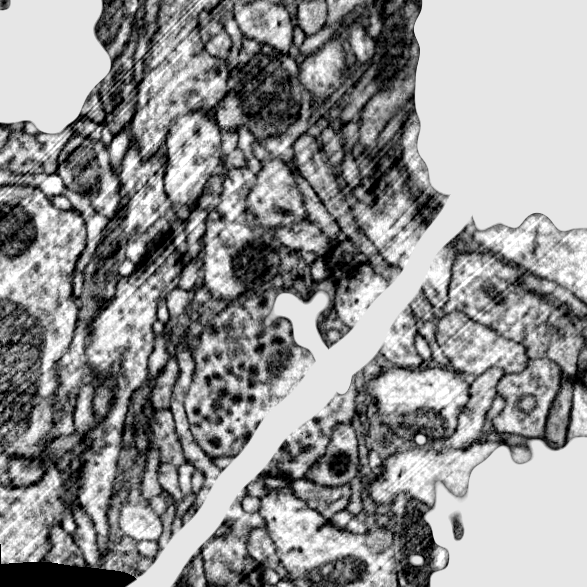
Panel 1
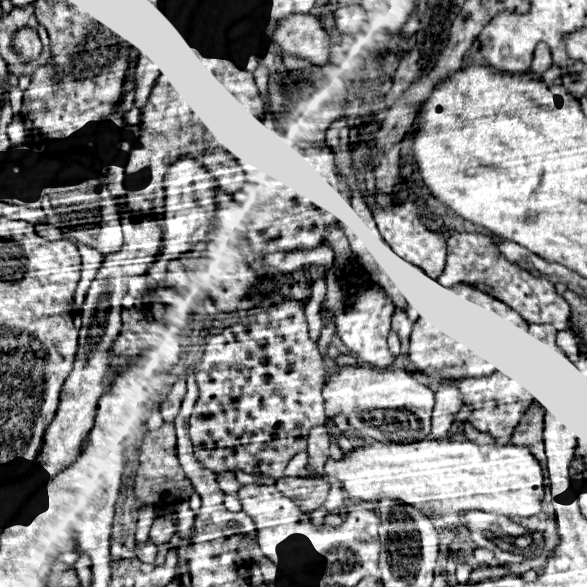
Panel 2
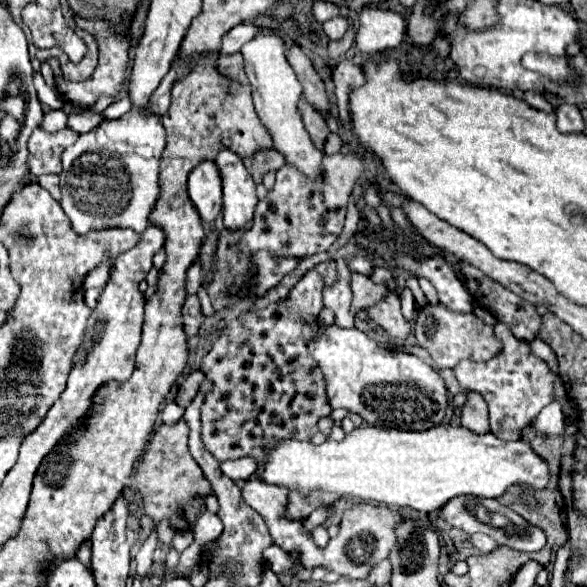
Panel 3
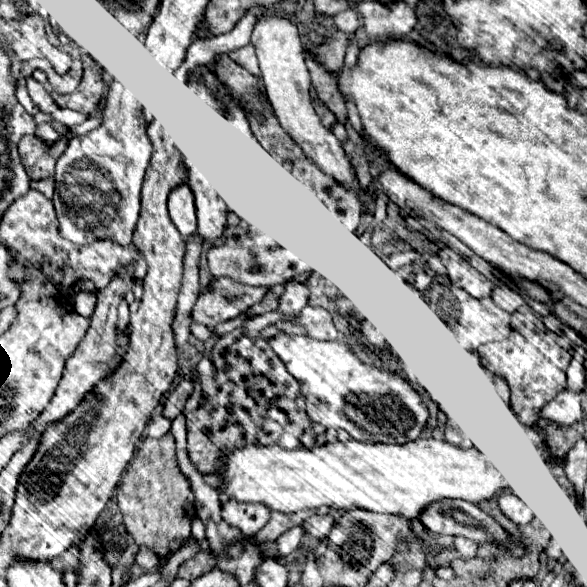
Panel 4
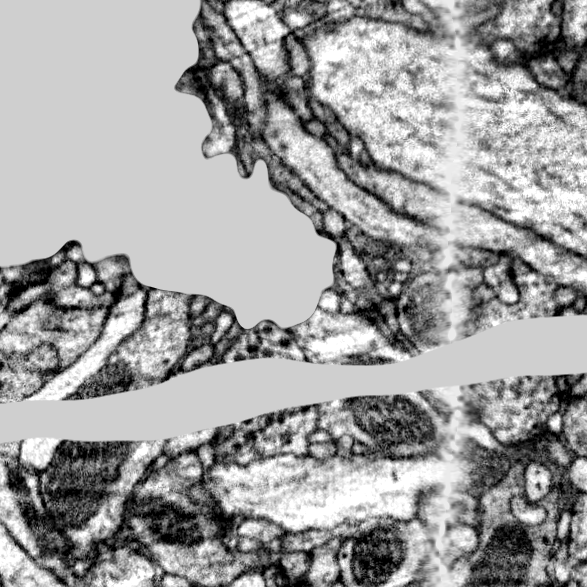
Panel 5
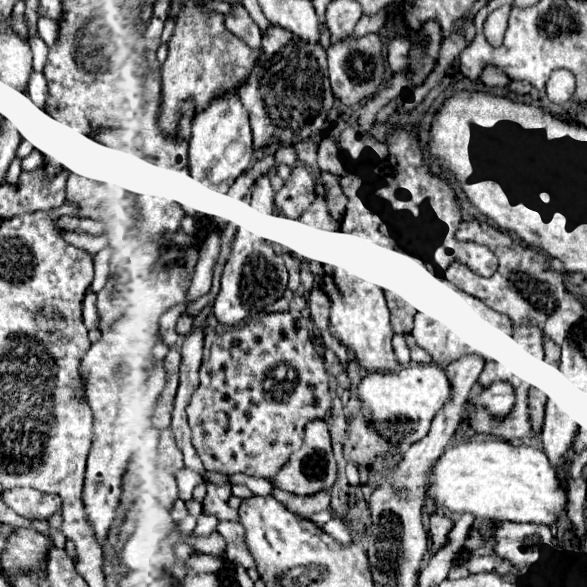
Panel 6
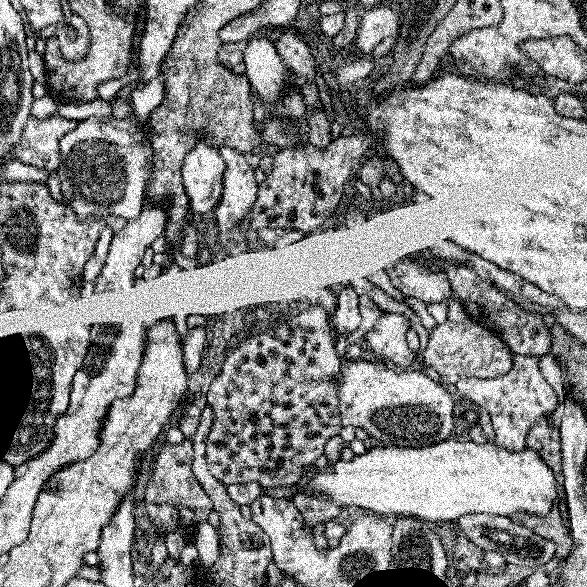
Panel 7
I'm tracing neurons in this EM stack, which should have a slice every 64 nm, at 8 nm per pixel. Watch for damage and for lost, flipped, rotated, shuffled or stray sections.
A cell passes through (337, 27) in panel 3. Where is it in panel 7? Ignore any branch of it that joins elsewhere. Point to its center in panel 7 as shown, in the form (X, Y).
(331, 25)

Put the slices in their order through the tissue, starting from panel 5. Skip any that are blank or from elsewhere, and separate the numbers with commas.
5, 4, 3, 7, 2, 1, 6

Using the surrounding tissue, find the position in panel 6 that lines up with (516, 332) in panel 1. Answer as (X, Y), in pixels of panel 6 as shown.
(504, 300)

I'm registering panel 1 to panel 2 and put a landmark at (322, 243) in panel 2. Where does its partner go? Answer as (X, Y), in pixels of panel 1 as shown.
(317, 232)

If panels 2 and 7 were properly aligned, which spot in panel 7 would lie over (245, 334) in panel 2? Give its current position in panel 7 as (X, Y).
(265, 349)

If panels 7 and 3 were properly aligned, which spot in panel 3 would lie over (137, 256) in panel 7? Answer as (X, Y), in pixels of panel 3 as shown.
(141, 268)

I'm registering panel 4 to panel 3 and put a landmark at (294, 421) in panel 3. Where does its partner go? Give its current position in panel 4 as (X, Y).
(279, 434)

